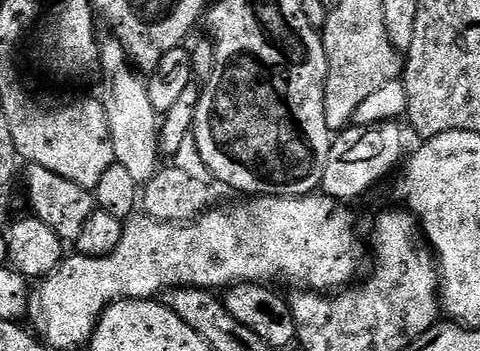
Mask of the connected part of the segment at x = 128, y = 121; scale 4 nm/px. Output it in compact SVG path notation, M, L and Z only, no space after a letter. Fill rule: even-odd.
M115 37L101 41L98 46L98 67L108 81L108 90L112 95L104 102L104 111L108 117L110 140L114 144L115 165L121 166L137 184L147 184L156 175L158 169L158 115L150 104L145 79L130 65L125 53Z

